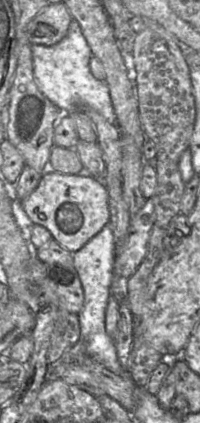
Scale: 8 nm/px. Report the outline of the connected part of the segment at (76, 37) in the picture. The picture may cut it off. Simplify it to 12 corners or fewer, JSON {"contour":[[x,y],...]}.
{"contour":[[78,21],[52,46],[33,45],[38,89],[63,112],[116,123],[105,81],[91,73]]}

